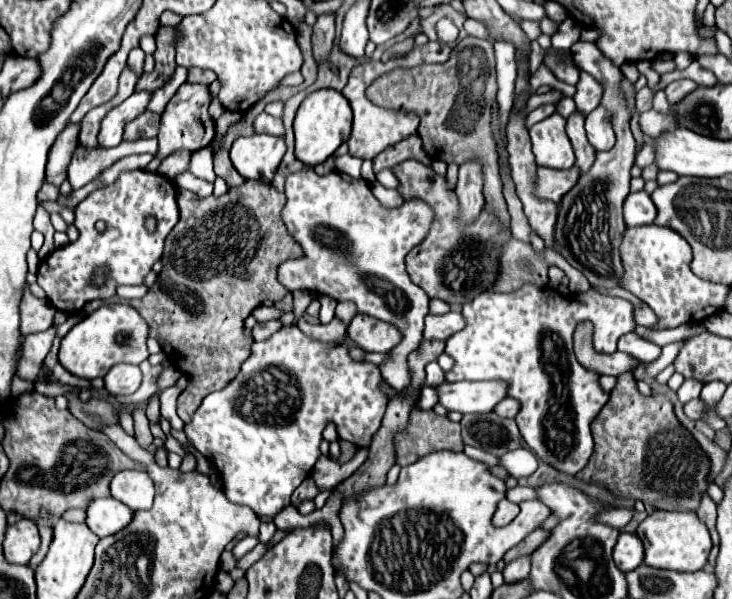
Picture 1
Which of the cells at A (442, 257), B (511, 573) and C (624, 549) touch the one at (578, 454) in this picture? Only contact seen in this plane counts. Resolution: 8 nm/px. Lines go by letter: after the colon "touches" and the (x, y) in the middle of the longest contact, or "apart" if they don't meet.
A: touches (472, 300)
B: apart
C: apart

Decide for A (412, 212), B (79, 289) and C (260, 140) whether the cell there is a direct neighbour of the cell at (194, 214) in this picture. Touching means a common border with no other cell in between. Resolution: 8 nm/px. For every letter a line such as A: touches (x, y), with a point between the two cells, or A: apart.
A: touches (293, 238)
B: touches (174, 224)
C: touches (258, 179)

